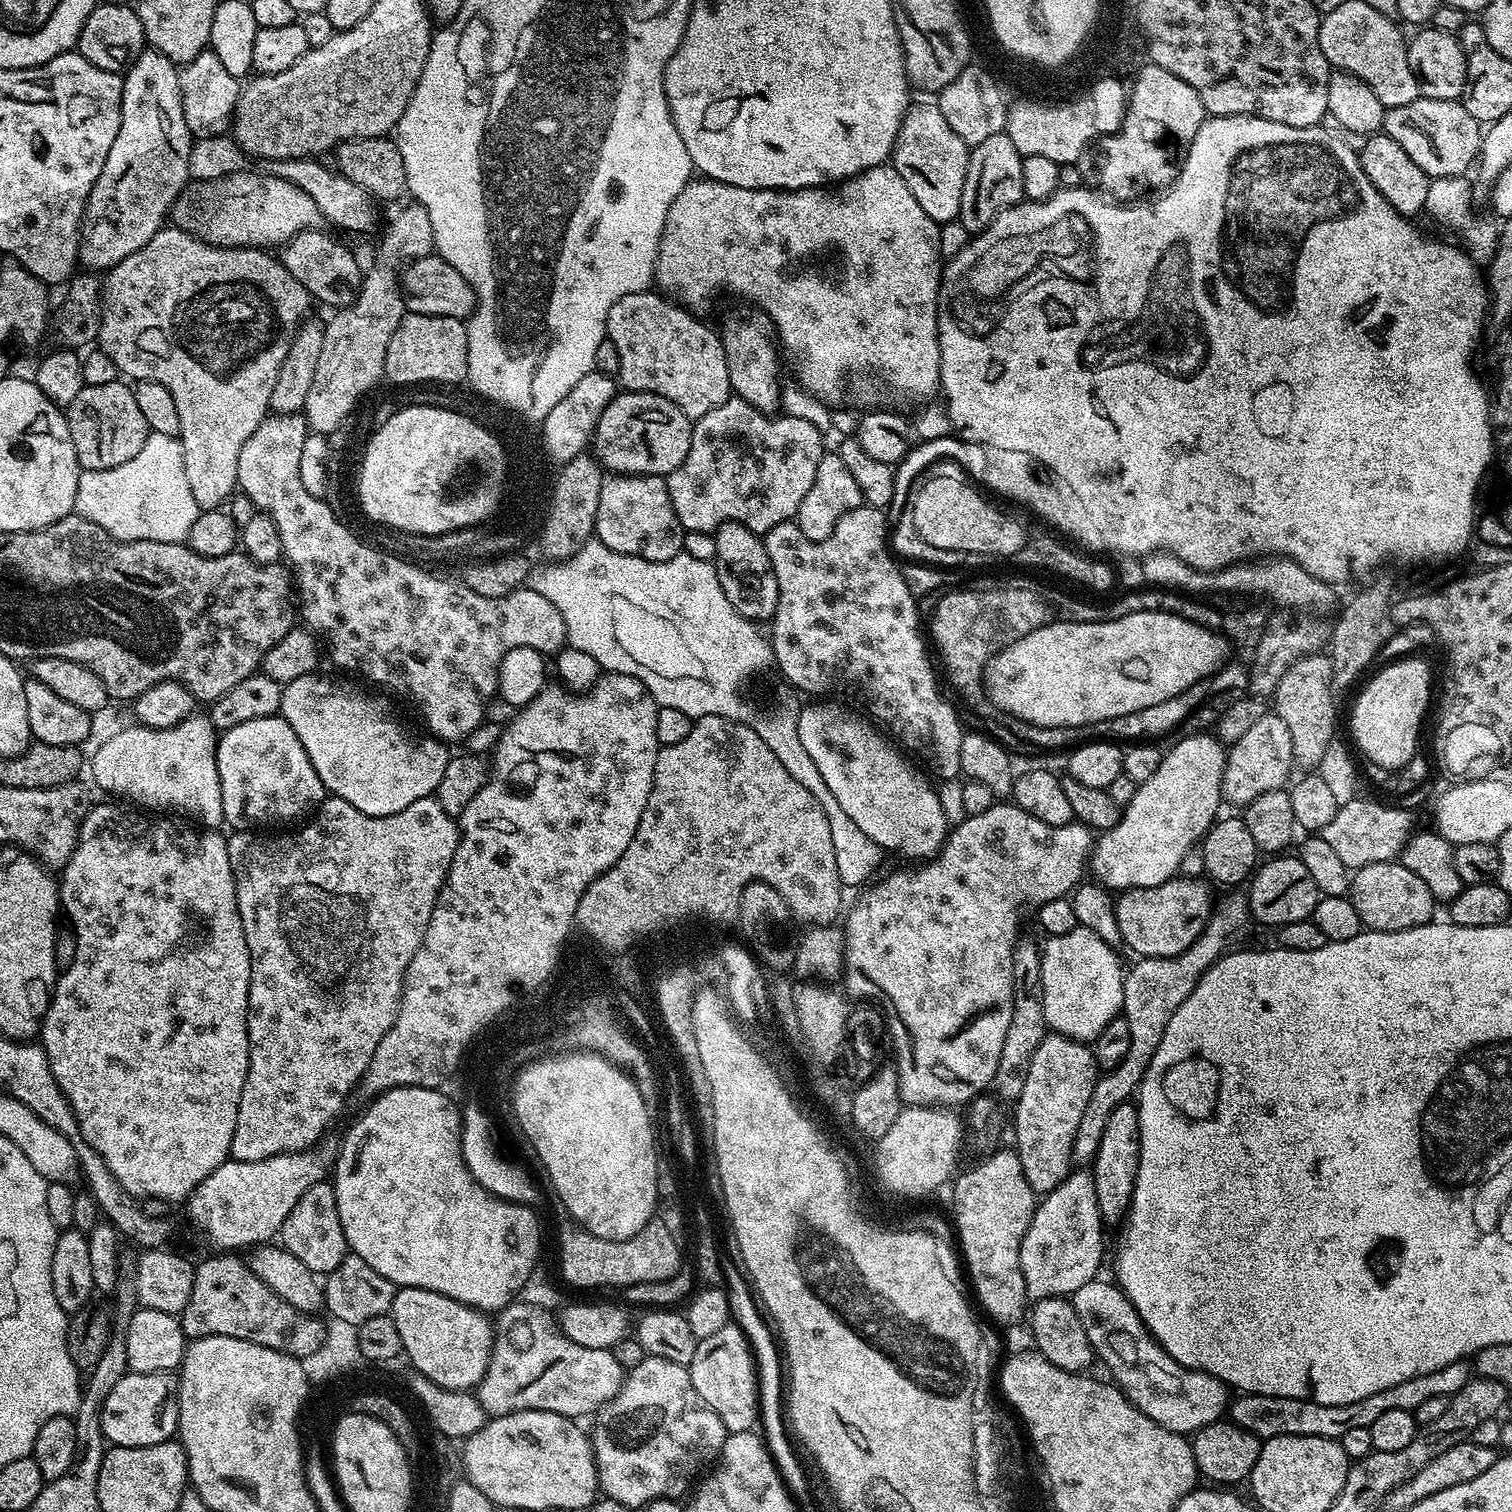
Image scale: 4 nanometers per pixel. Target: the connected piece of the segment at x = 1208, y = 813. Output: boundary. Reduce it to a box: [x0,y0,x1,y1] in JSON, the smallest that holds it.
[1090,734,1226,890]

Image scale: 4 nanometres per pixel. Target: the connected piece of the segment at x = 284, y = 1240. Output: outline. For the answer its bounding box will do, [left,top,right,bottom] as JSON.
[278,1182,350,1273]

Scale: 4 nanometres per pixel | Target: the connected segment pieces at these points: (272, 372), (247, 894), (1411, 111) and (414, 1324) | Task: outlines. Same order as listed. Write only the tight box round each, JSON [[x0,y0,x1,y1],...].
[[98,226,310,510],[227,795,460,1162],[1382,96,1482,178],[390,1288,494,1392]]

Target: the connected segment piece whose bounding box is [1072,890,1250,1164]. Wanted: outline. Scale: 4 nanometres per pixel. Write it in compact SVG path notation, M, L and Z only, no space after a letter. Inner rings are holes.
M1232 890L1229 896L1215 901L1212 916L1206 922L1202 934L1182 954L1167 956L1166 958L1137 959L1136 965L1130 967L1124 974L1124 1006L1122 1017L1129 1024L1130 1046L1125 1058L1112 1071L1105 1071L1094 1086L1094 1094L1082 1112L1082 1119L1078 1124L1072 1156L1075 1163L1091 1163L1096 1157L1098 1144L1102 1140L1102 1132L1106 1128L1106 1121L1110 1111L1115 1106L1131 1101L1134 1093L1139 1089L1142 1078L1148 1069L1150 1058L1154 1058L1154 1050L1158 1050L1158 1042L1162 1042L1162 1034L1166 1034L1166 1026L1170 1018L1174 1018L1174 1010L1190 998L1190 990L1202 978L1202 974L1211 964L1216 963L1229 950L1235 949L1248 936L1250 913L1248 898L1243 891Z

